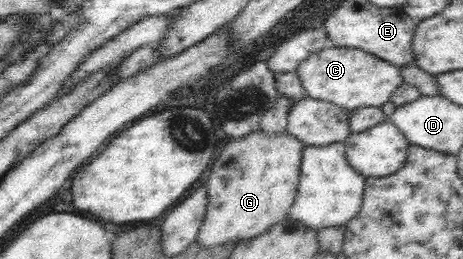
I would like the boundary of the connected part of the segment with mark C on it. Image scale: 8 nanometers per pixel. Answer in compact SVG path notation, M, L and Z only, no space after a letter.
M331 47L315 52L296 68L308 98L323 100L347 110L381 107L403 84L400 68L358 48Z

